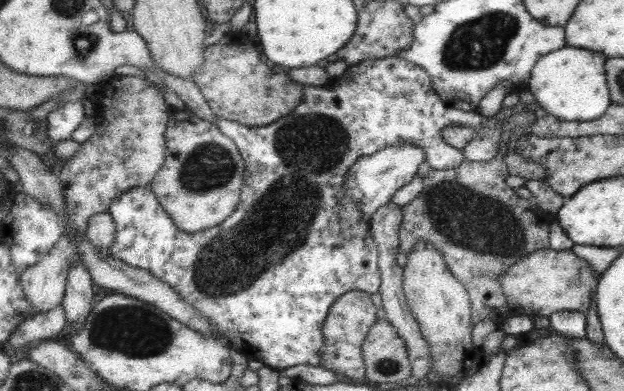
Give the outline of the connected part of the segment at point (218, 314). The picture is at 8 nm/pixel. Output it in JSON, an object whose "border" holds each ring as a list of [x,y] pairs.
{"border":[[[396,56],[367,59],[356,65],[348,65],[346,71],[340,77],[329,78],[320,87],[306,87],[300,105],[294,109],[294,113],[288,113],[288,117],[280,117],[278,121],[272,121],[272,123],[263,126],[245,126],[240,122],[228,121],[218,117],[216,121],[213,121],[212,124],[231,138],[235,145],[240,145],[239,153],[244,153],[244,161],[248,161],[248,189],[244,189],[244,205],[240,205],[240,209],[236,209],[236,213],[232,213],[232,217],[228,216],[228,221],[223,221],[222,224],[216,227],[196,233],[184,233],[183,230],[179,230],[175,226],[148,186],[132,187],[115,197],[111,205],[109,205],[107,213],[111,215],[112,221],[115,222],[117,231],[115,241],[106,252],[110,257],[123,261],[128,266],[145,269],[154,277],[159,278],[160,281],[166,282],[172,289],[176,290],[176,293],[179,293],[181,298],[194,306],[205,318],[208,318],[209,322],[217,329],[218,335],[226,338],[230,343],[230,347],[236,349],[244,357],[262,361],[265,366],[278,371],[285,367],[292,367],[292,365],[319,365],[318,351],[323,347],[323,320],[326,319],[332,303],[344,292],[350,292],[351,290],[376,293],[379,291],[381,282],[377,243],[373,240],[369,220],[363,218],[355,203],[341,191],[342,186],[344,186],[344,175],[347,175],[349,169],[361,157],[372,155],[381,149],[402,142],[420,146],[425,153],[424,161],[429,163],[430,168],[436,170],[456,169],[465,159],[463,150],[447,145],[442,137],[442,129],[446,125],[454,123],[460,123],[477,130],[483,123],[483,116],[477,110],[465,112],[448,108],[448,105],[433,90],[429,73],[419,65]]]}

